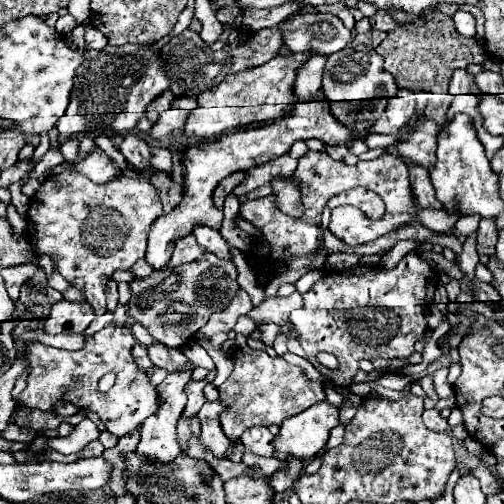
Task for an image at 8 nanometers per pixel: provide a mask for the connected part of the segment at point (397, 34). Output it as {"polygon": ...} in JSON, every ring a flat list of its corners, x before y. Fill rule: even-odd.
{"polygon":[[438,10,422,12,410,22,390,30,376,50,384,58,386,70,396,78,398,88,410,92,448,92,448,82,456,68,466,68,470,64,482,64,488,60,484,46,480,46,476,38,458,34,452,18]]}

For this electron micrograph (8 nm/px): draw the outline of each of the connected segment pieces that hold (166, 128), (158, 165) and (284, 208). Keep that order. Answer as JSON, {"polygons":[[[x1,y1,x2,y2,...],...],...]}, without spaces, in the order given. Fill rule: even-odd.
{"polygons":[[[176,108,162,112,158,122,150,130,150,136,156,140,162,140,162,138,170,136,172,132,178,132,180,126,184,126,184,118,188,118,188,114,190,114,190,110,176,110]],[[152,146,152,158,150,158,150,166,154,170,172,170,172,154,162,148,162,146]],[[294,176,290,178,274,178,272,180,272,194,276,198,276,208,280,212,300,218,302,216,302,198,300,198,300,180]]]}

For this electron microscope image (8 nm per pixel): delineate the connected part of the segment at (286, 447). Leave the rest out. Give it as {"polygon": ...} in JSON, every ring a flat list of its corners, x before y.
{"polygon":[[326,400,292,418,286,418,276,436,274,458,314,458,320,450,324,450,328,434,334,426,338,426,338,408,330,406]]}

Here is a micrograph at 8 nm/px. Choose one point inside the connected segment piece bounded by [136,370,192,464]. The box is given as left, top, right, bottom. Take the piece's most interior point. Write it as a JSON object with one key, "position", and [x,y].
{"position":[157,442]}

